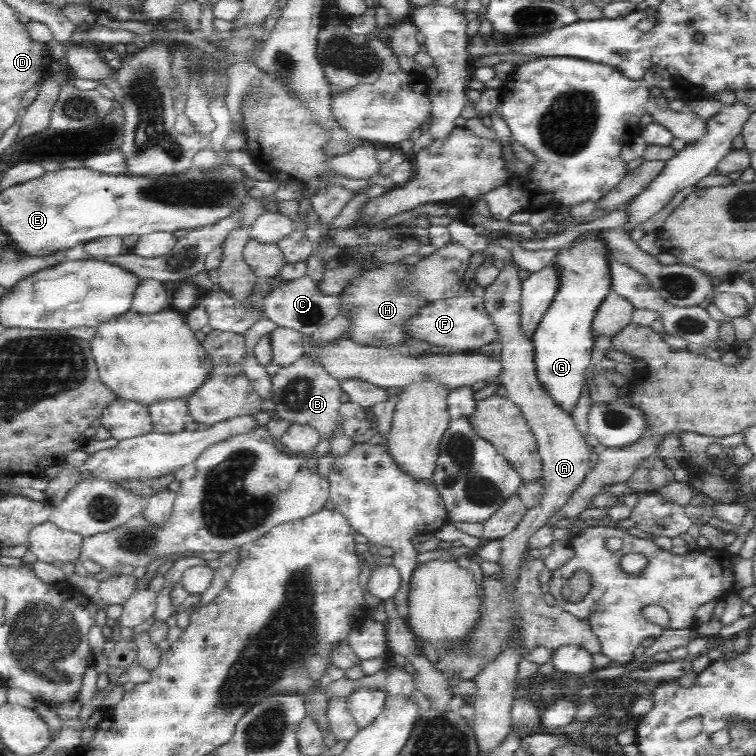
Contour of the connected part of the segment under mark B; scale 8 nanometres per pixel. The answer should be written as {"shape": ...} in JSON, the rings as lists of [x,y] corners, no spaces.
{"shape":[[[303,354],[302,358],[293,362],[290,366],[280,367],[278,372],[271,376],[272,383],[272,396],[276,404],[274,406],[275,418],[287,420],[292,424],[309,425],[318,431],[320,434],[320,439],[329,441],[334,430],[339,424],[339,409],[340,409],[340,394],[342,394],[342,389],[340,388],[340,381],[332,378],[327,370],[321,364],[318,364],[309,356],[309,354]]]}

